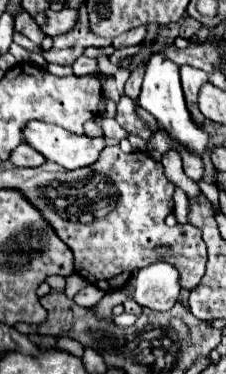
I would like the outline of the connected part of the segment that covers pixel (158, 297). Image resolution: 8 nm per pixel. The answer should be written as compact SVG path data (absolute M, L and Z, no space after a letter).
M155 262L141 268L123 286L127 296L141 307L151 310L169 310L179 296L179 274L167 262Z

